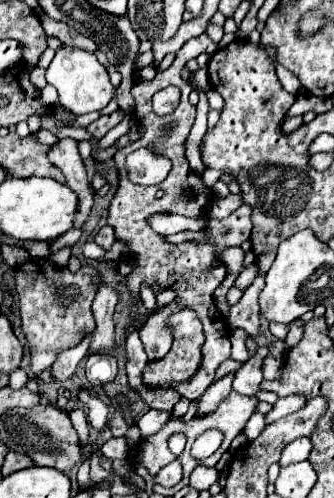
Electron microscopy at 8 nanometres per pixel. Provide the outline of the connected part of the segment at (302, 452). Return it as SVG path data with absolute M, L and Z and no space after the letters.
M303 437L292 441L281 454L279 461L280 466L288 466L307 460L311 449L312 442L310 442L309 438Z

